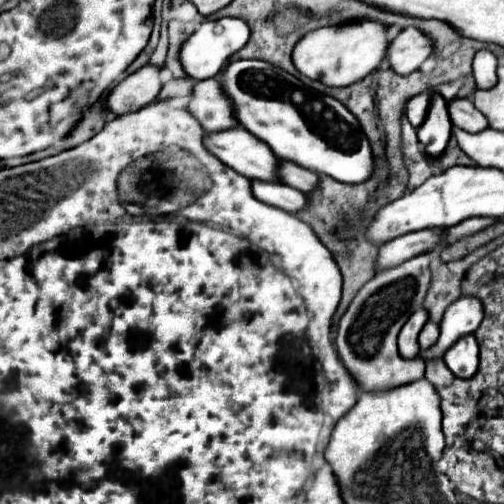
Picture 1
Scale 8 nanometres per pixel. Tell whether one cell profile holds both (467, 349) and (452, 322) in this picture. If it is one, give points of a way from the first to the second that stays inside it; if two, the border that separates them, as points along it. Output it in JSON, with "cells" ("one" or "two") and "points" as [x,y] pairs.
{"cells":"two","points":[[443,357],[445,355],[445,352],[459,338],[462,338],[467,334],[474,334]]}

